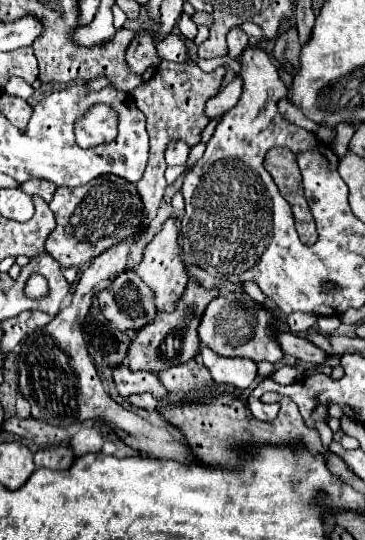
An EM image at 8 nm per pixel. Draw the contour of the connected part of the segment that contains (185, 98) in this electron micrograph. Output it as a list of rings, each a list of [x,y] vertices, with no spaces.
[[[162,61],[160,67],[156,69],[156,75],[152,75],[148,83],[144,83],[132,91],[132,97],[138,105],[138,109],[146,115],[146,127],[148,127],[148,135],[150,135],[150,161],[148,161],[144,177],[136,185],[136,189],[140,191],[142,205],[144,205],[142,231],[148,229],[148,223],[156,215],[156,211],[162,203],[164,189],[166,189],[166,179],[164,179],[164,171],[166,171],[164,149],[166,149],[166,145],[176,139],[182,139],[188,145],[200,143],[202,131],[210,123],[210,117],[204,115],[206,101],[220,91],[222,79],[224,79],[222,69],[204,73],[198,65],[194,65],[194,61],[188,61],[182,65],[172,63],[172,61]]]

